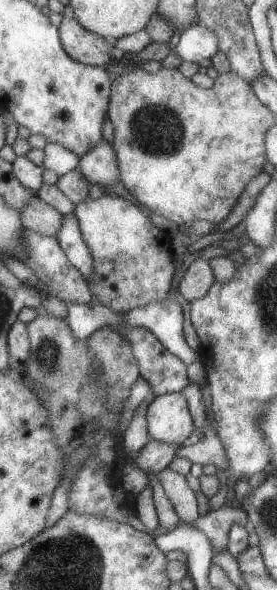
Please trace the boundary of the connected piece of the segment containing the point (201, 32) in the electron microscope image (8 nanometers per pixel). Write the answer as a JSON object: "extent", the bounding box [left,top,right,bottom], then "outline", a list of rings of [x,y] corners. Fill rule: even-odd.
{"extent":[174,25,219,63],"outline":[[[193,25],[181,33],[174,52],[183,61],[199,63],[205,58],[213,58],[219,52],[219,38],[213,30],[203,25]]]}

